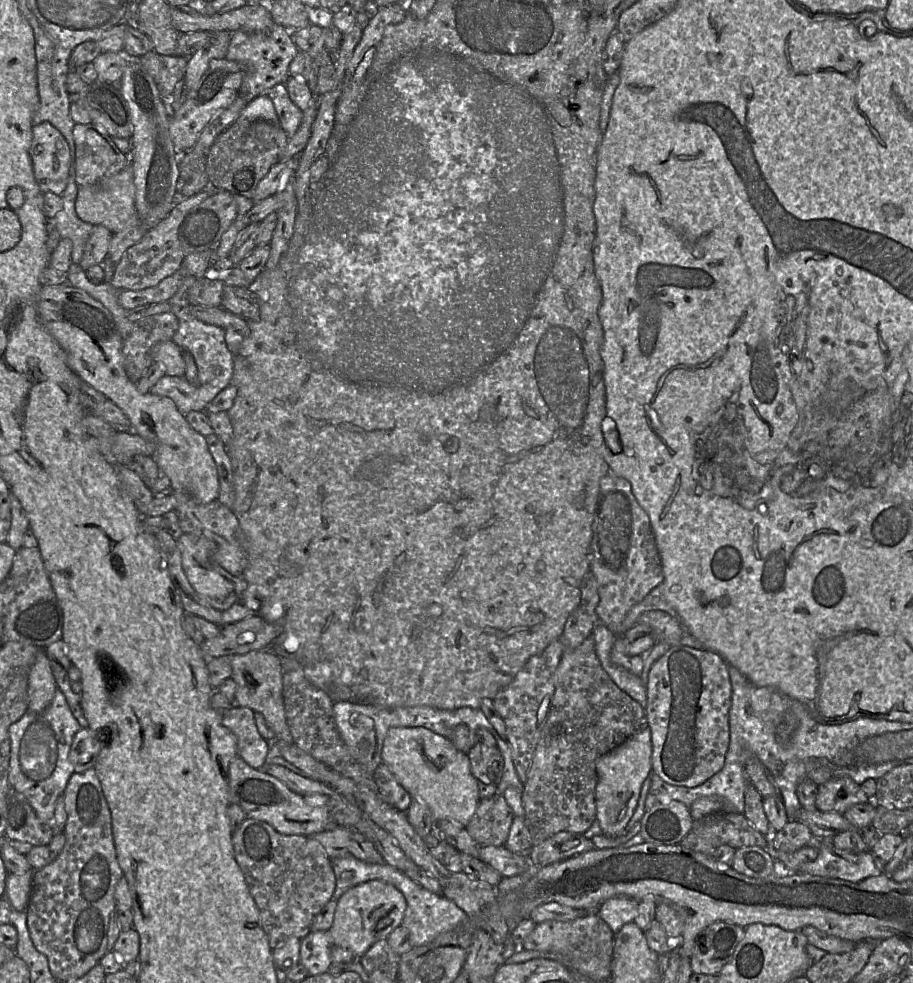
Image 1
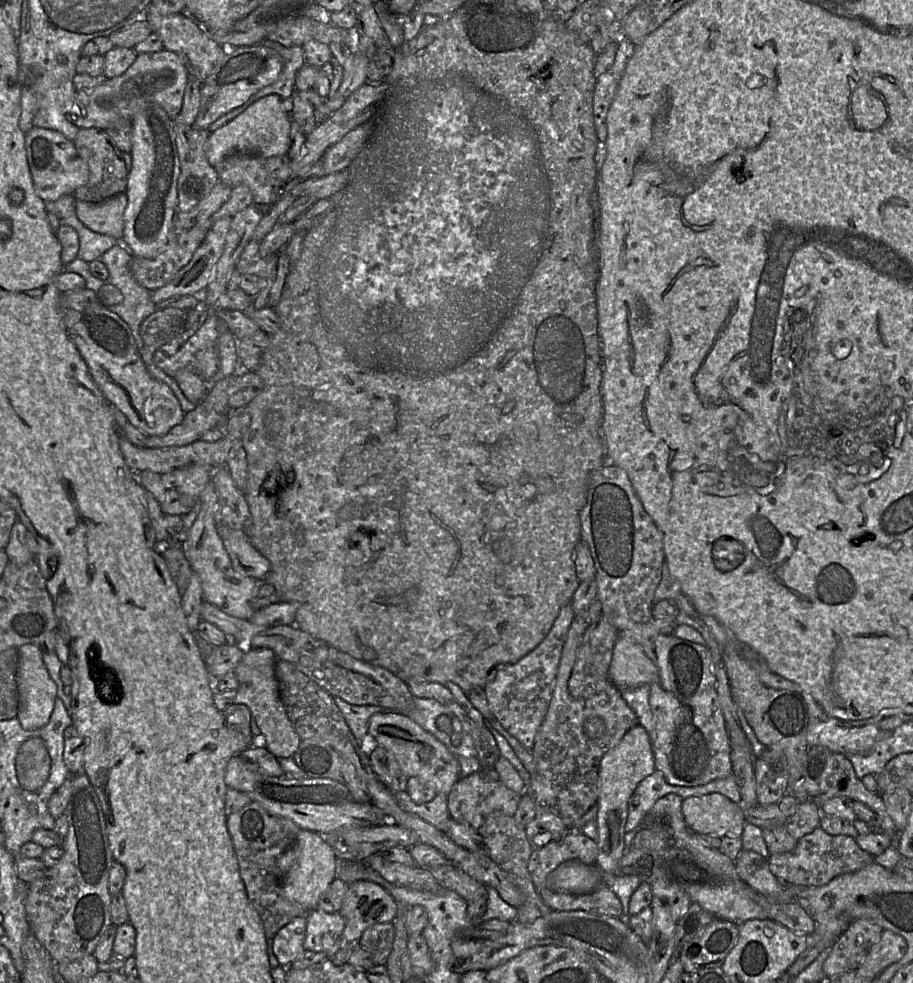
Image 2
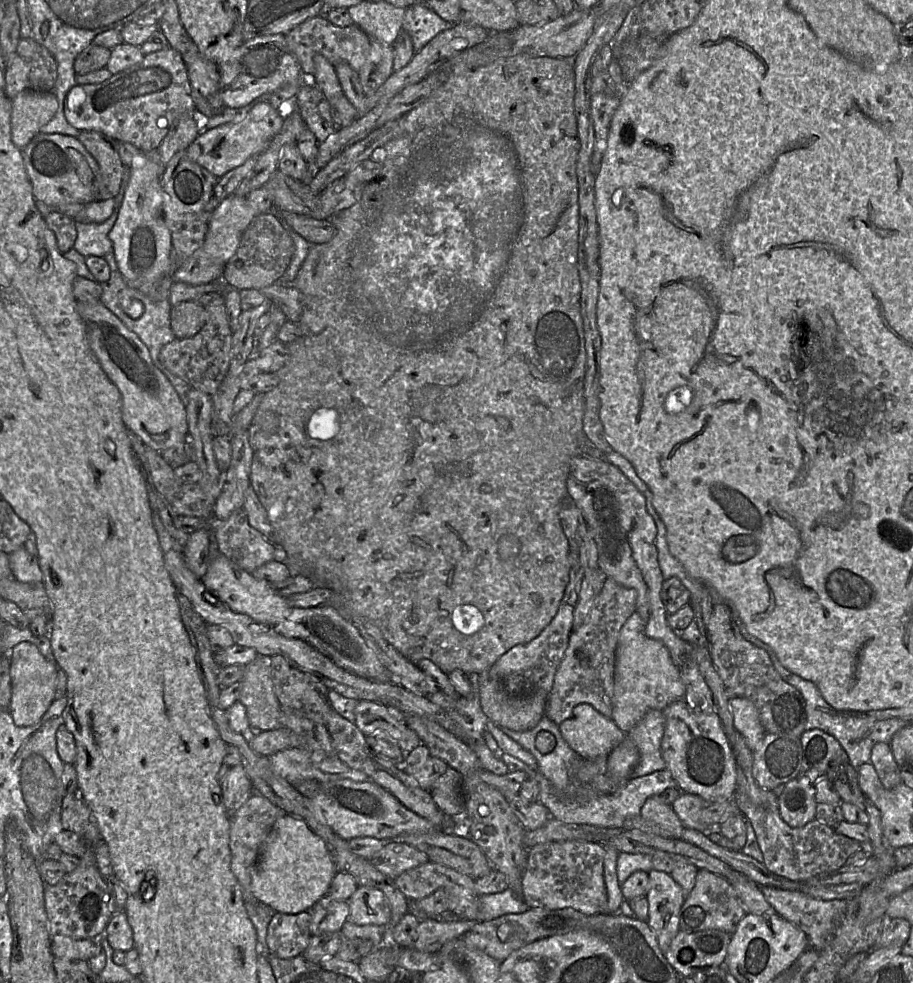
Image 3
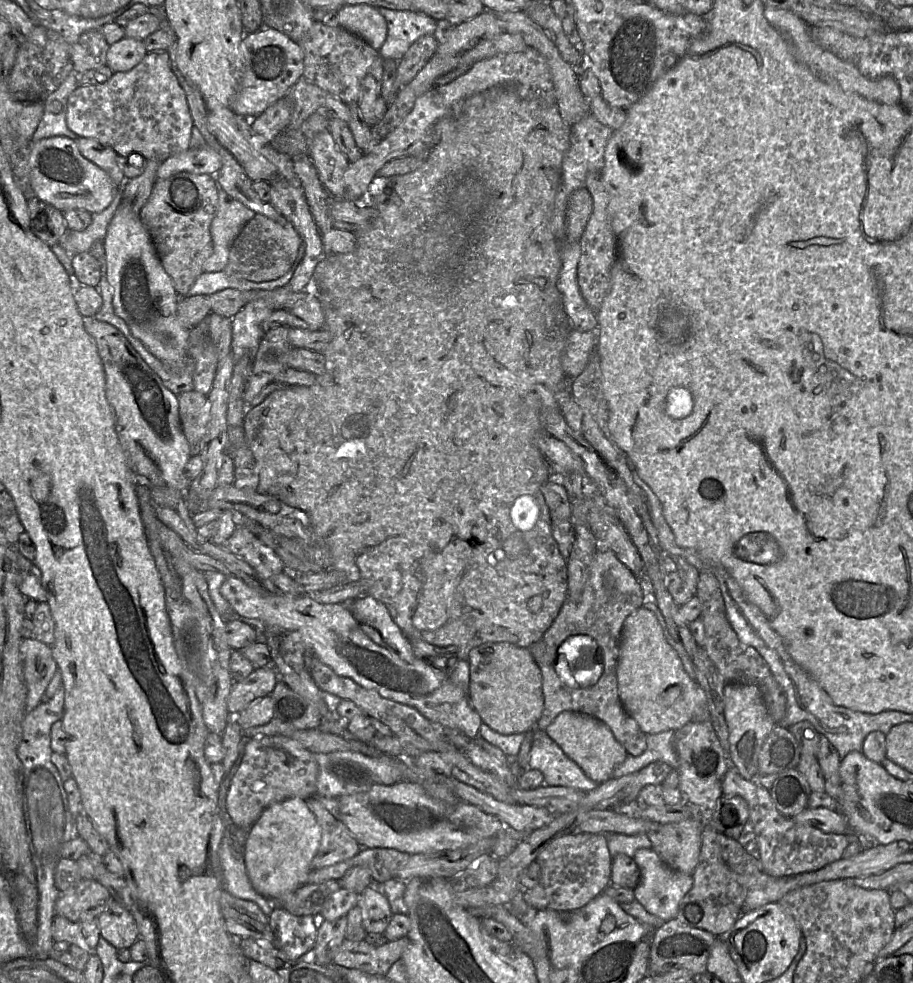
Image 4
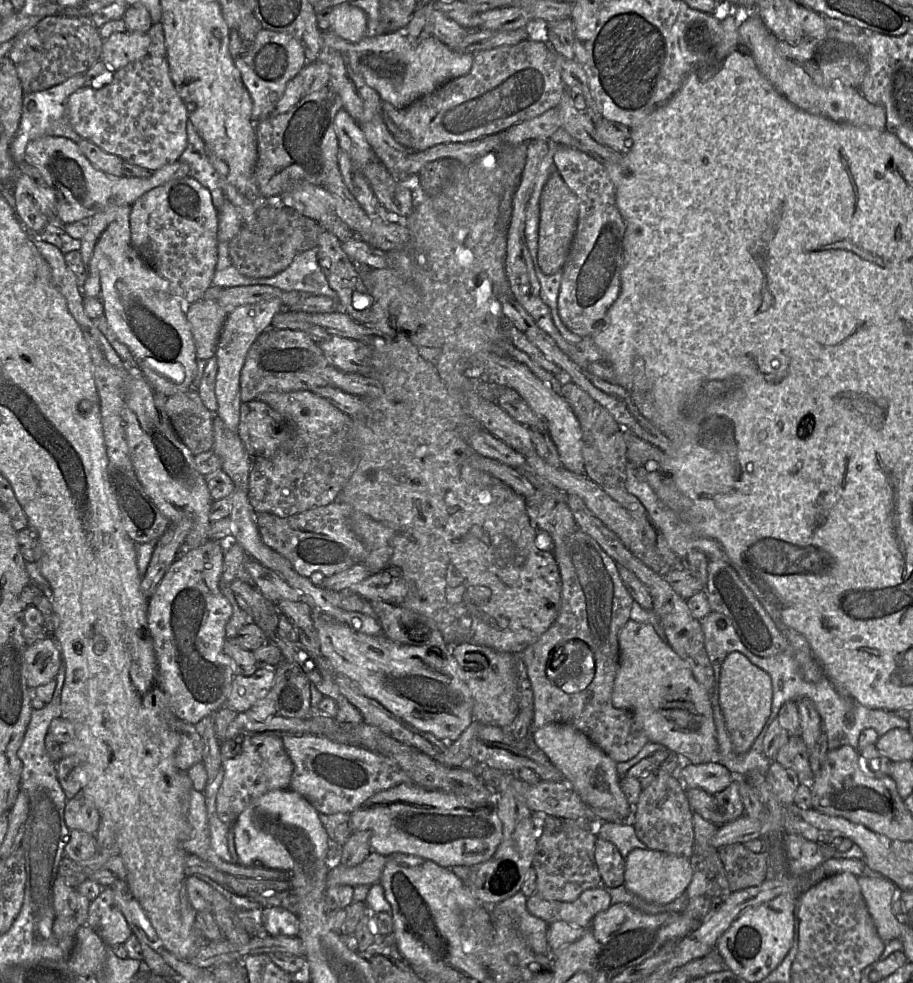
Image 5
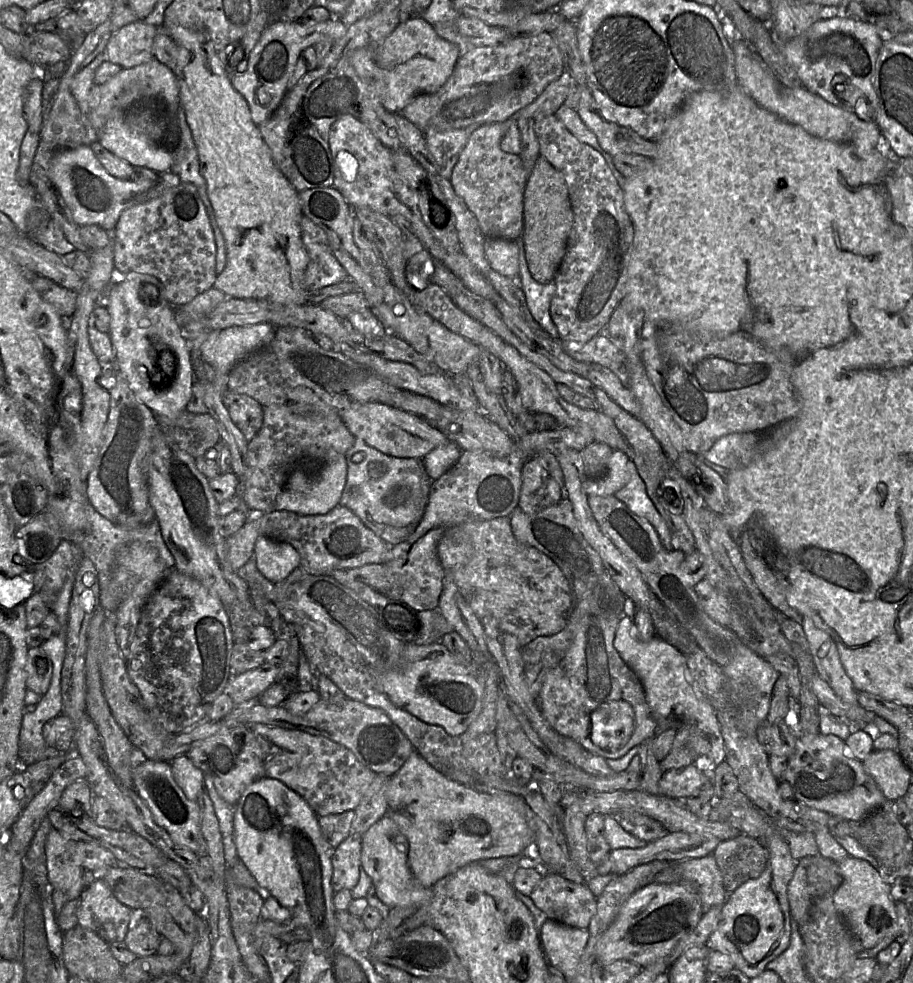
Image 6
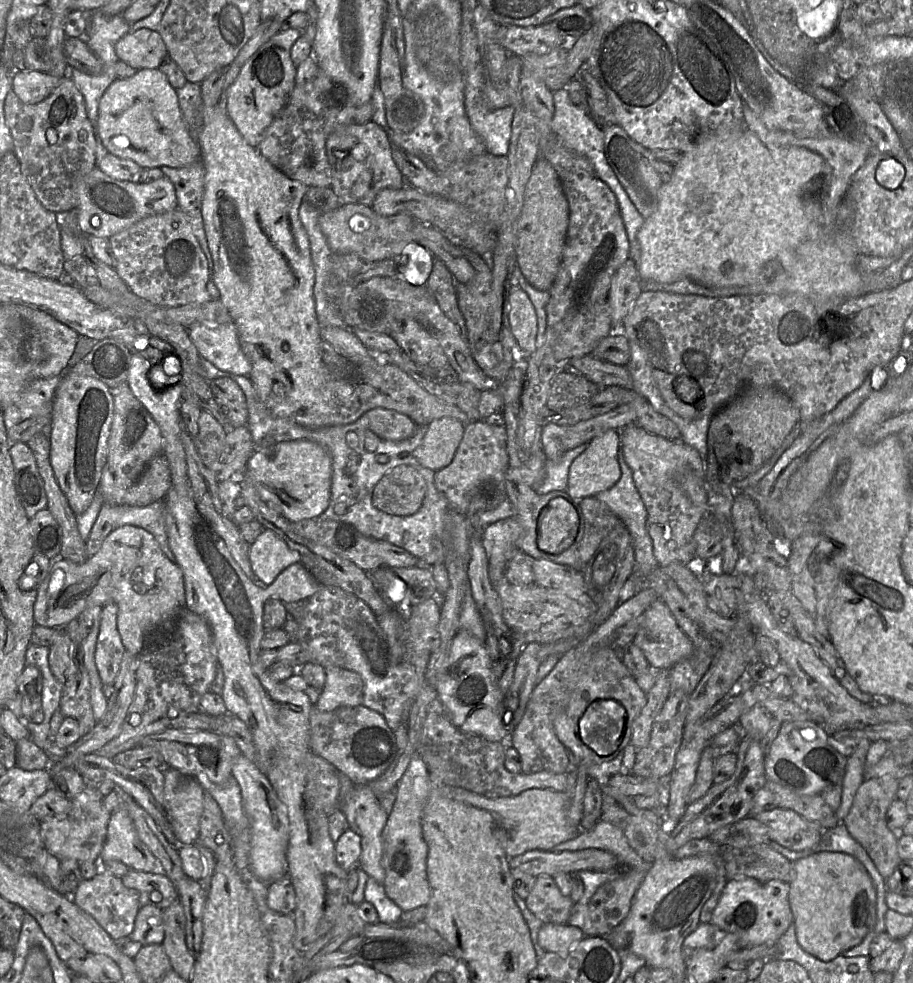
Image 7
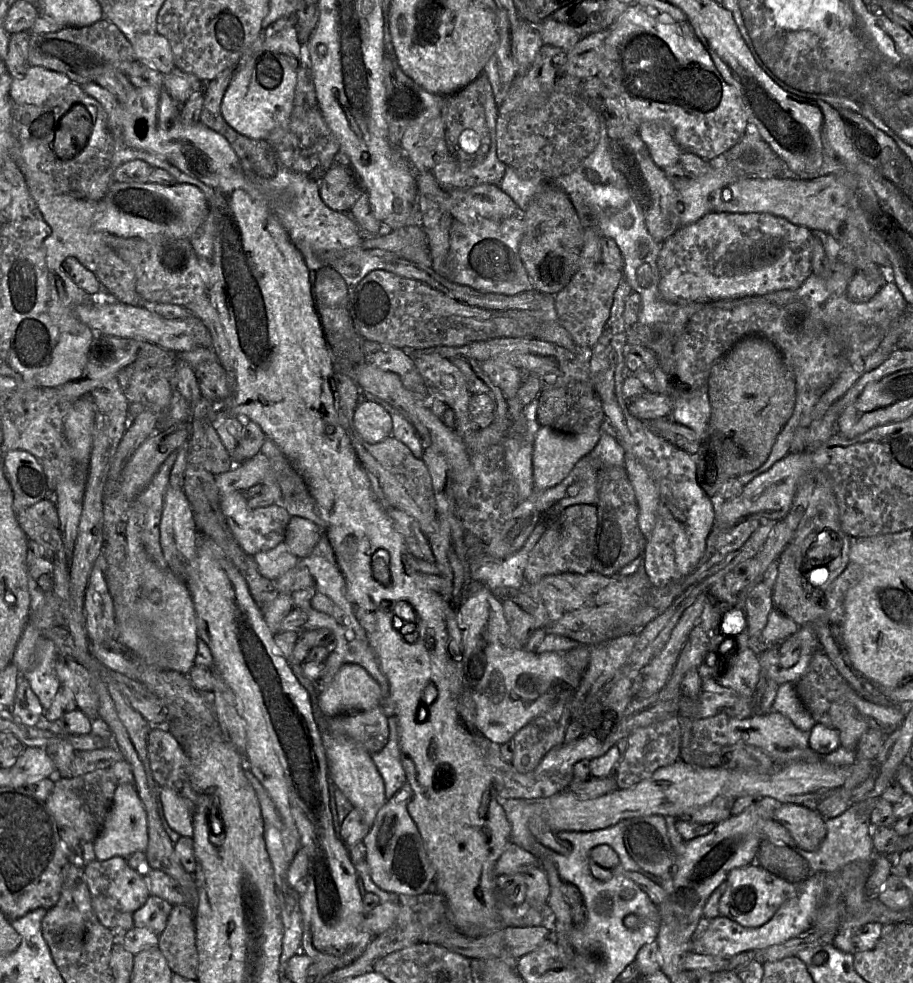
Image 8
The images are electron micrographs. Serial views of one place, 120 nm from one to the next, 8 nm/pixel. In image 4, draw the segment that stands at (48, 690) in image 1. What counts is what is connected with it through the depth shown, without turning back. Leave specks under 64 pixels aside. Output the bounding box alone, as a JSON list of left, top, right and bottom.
[20,638,58,710]

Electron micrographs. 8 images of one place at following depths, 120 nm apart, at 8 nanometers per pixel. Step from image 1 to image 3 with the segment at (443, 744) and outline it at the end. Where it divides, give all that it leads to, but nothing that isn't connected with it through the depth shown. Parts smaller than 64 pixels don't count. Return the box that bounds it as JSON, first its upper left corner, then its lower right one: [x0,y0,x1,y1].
[354,700,422,754]

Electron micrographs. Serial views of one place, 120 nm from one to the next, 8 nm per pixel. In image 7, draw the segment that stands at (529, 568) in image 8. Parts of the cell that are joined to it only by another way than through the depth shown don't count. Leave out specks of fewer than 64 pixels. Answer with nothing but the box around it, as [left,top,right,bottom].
[545,497,620,570]

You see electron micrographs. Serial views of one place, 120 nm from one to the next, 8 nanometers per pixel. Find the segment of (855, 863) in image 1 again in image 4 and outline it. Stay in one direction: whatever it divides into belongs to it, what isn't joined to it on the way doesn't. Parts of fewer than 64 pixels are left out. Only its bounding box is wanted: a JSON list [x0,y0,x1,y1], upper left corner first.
[722,768,850,877]

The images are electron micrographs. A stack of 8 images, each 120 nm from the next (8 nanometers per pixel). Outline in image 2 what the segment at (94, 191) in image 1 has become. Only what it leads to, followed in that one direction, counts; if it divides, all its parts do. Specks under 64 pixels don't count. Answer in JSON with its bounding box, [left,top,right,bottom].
[76,192,127,243]

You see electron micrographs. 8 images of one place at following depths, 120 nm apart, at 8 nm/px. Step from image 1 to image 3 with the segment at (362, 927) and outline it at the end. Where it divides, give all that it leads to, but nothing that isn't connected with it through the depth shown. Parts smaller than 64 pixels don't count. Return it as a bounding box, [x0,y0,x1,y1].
[347,886,390,925]

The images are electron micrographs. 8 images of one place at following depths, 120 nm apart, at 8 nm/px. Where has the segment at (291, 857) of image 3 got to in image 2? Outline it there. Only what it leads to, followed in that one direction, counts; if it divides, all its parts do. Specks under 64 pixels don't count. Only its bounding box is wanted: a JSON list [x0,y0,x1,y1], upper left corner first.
[281,829,337,910]

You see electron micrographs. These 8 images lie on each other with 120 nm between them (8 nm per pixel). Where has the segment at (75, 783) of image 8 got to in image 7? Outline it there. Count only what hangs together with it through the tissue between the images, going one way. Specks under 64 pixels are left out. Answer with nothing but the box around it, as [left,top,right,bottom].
[40,785,111,862]

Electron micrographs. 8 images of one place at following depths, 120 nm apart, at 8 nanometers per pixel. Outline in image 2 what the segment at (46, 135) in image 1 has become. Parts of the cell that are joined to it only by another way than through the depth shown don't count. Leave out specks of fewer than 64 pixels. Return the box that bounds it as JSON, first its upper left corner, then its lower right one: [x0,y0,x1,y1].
[26,126,89,202]

